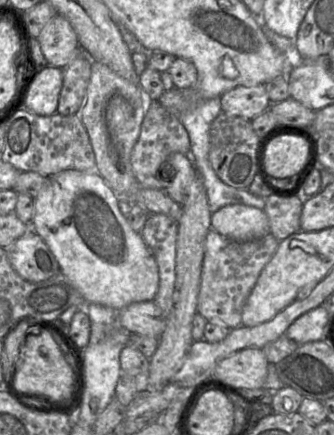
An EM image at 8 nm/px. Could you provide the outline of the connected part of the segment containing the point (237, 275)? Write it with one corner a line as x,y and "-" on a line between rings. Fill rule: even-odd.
210,229
205,239
197,312
207,322
220,323
229,329
241,326
243,307
279,242
271,233
256,240
236,241

